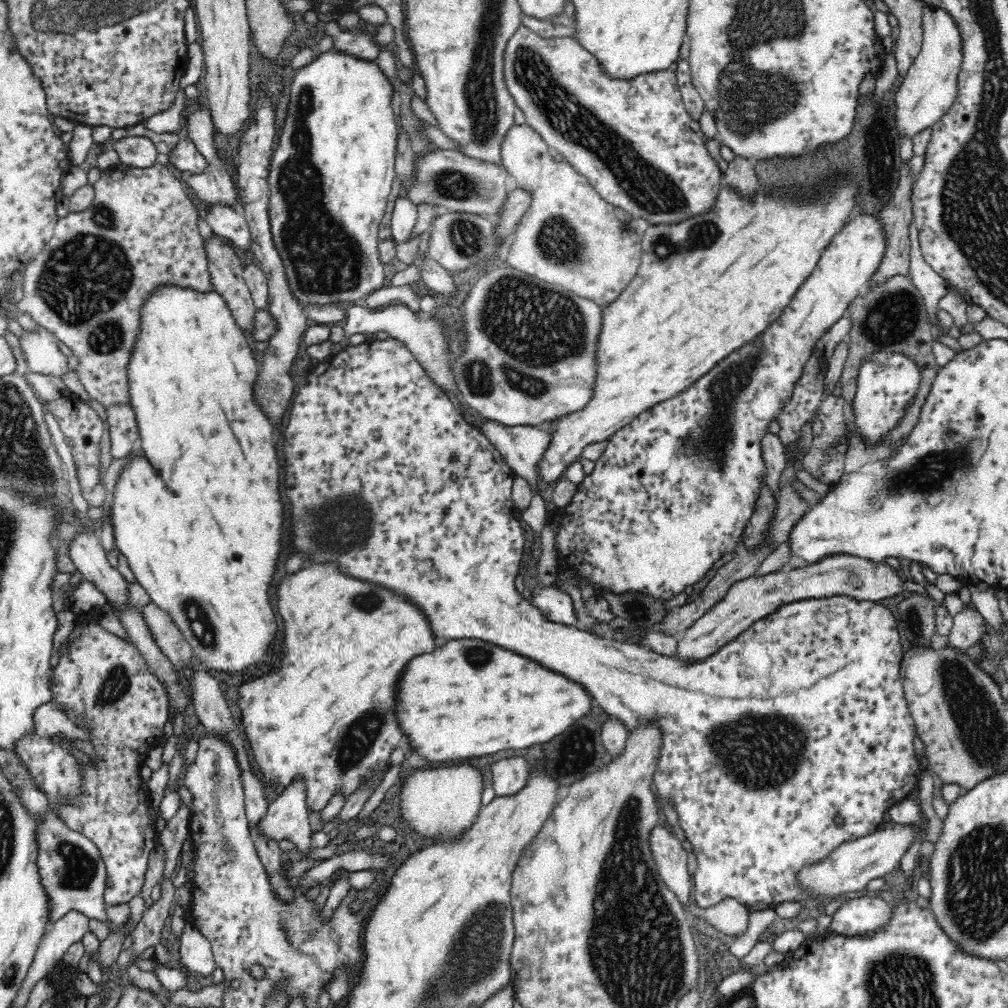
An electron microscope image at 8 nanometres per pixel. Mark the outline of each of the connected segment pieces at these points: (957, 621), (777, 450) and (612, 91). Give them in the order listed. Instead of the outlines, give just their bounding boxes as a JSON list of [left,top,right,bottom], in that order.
[[946,605,984,653],[760,430,787,495],[503,25,723,225]]

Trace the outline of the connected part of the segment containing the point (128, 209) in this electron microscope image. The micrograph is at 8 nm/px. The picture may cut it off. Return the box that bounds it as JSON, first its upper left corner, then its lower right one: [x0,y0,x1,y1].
[17,163,213,408]

